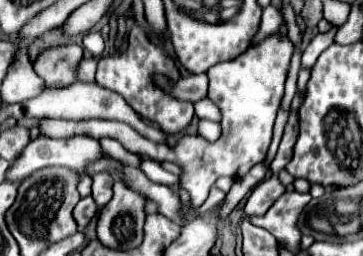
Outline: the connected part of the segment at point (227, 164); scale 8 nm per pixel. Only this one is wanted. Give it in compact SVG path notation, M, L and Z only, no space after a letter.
M279 31L271 37L265 37L247 53L239 55L237 59L213 65L207 71L209 77L209 99L221 109L221 137L215 143L205 141L197 135L183 137L175 147L169 149L169 145L153 143L139 135L131 125L111 119L83 119L83 121L71 121L71 119L39 119L37 127L43 137L71 137L71 135L89 135L93 139L111 137L117 139L127 151L147 155L157 161L173 161L183 167L181 185L191 193L191 203L195 209L199 209L205 199L209 197L211 185L217 181L217 177L227 175L241 179L249 173L249 169L263 161L271 135L273 135L273 123L281 105L281 99L285 95L285 79L289 71L289 61L293 55L293 43Z

